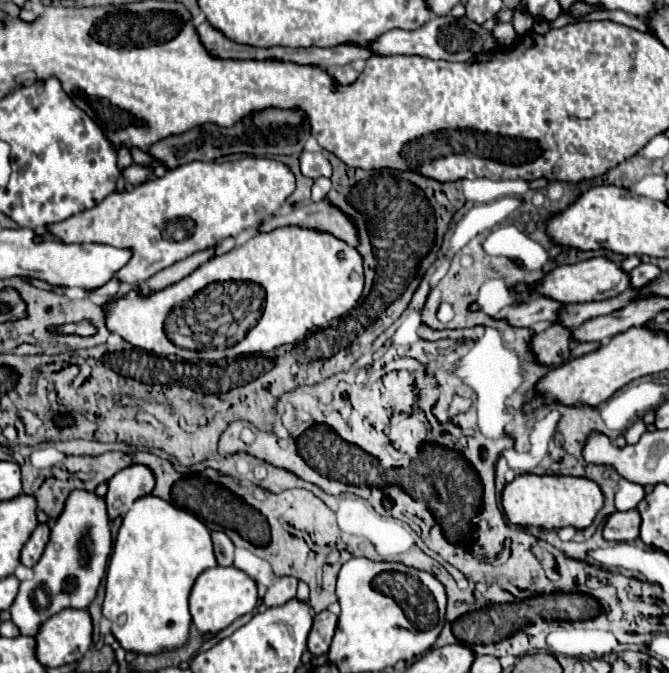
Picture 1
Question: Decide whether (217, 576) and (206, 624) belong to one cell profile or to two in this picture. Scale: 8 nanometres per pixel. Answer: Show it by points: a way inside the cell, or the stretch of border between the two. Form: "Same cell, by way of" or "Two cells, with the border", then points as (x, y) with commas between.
Same cell, by way of (211, 600)

